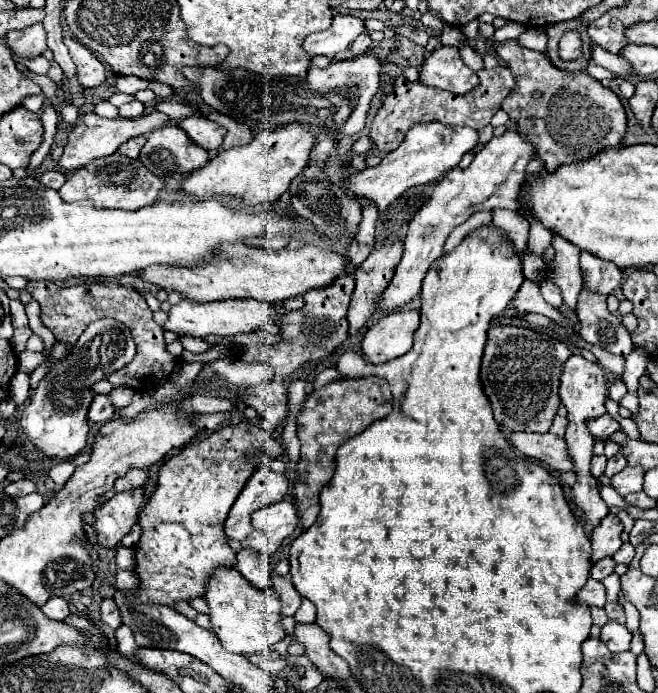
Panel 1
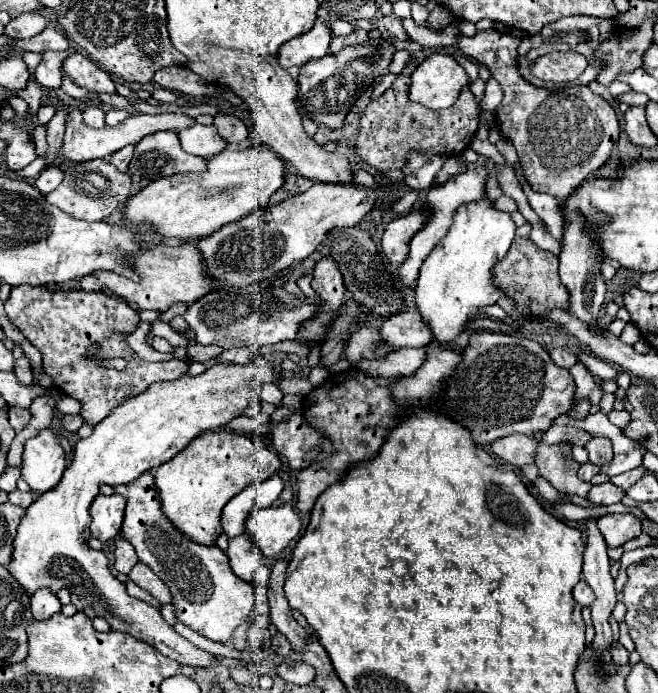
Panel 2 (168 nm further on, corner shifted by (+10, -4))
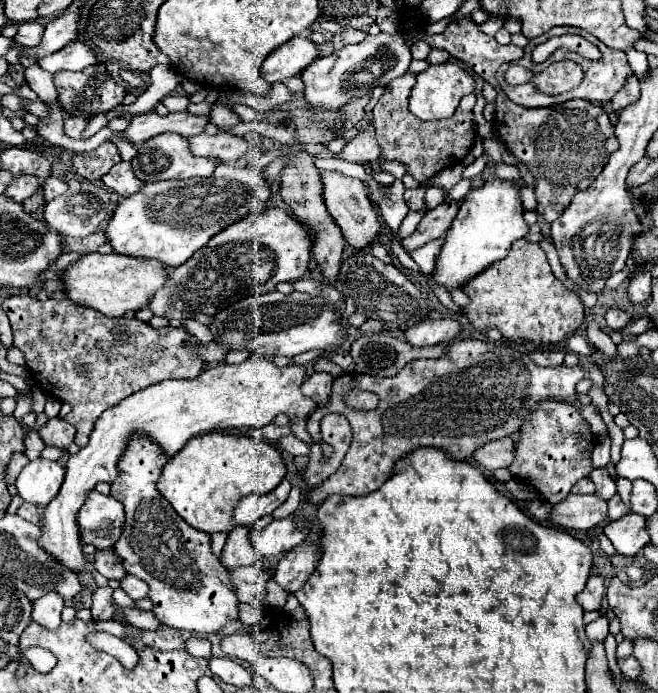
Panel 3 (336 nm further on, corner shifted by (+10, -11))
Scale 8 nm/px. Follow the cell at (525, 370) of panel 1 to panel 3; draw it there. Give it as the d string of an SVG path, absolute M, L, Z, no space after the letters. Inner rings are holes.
M476 339L454 341L446 355L440 359L416 359L410 361L394 377L372 377L372 375L340 375L334 379L330 399L326 407L316 407L306 421L308 433L320 433L320 419L328 413L346 415L352 427L352 443L340 465L324 483L310 489L308 499L320 505L328 495L368 495L376 491L394 471L398 457L422 447L442 447L452 459L470 461L476 447L482 443L510 437L520 431L522 419L538 407L542 399L562 399L574 403L580 409L582 419L590 425L592 433L606 435L606 425L600 413L582 405L576 397L576 385L584 377L584 371L576 367L560 367L560 389L552 387L548 375L556 367L540 367L530 355L500 343ZM352 389L372 391L380 397L380 403L372 411L362 411L346 405L344 397ZM518 405L520 409L514 409Z

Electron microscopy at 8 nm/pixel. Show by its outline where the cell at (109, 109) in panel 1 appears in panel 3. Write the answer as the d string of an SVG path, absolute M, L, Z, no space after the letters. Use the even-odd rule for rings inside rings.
M69 117L64 120L64 131L73 139L81 139L88 121L80 117Z

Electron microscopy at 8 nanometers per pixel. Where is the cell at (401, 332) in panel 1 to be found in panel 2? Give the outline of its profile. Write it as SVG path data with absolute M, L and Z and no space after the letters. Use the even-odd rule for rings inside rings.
M402 312L398 316L388 318L382 328L382 336L394 348L412 348L412 346L428 346L434 338L430 326L422 320L418 312Z

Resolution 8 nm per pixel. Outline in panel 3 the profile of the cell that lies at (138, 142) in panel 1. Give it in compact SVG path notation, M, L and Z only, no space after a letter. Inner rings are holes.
M120 161L116 163L116 167L106 173L102 177L102 183L108 187L108 189L114 189L118 195L122 197L128 197L128 195L134 195L138 189L142 189L142 181L134 177L132 173L132 165L128 161Z

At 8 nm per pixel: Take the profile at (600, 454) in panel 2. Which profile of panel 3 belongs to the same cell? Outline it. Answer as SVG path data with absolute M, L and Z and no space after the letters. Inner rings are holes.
M594 469L594 471L590 473L590 479L594 481L596 493L598 493L602 499L610 499L610 497L616 493L616 483L614 483L614 479L610 477L610 471L608 471L608 469Z

